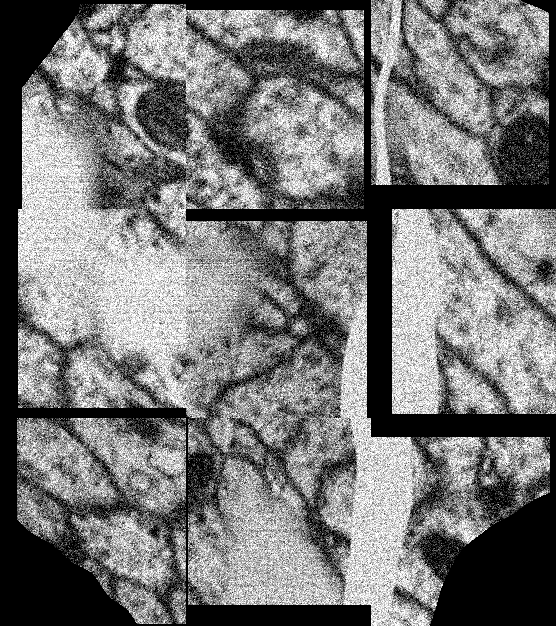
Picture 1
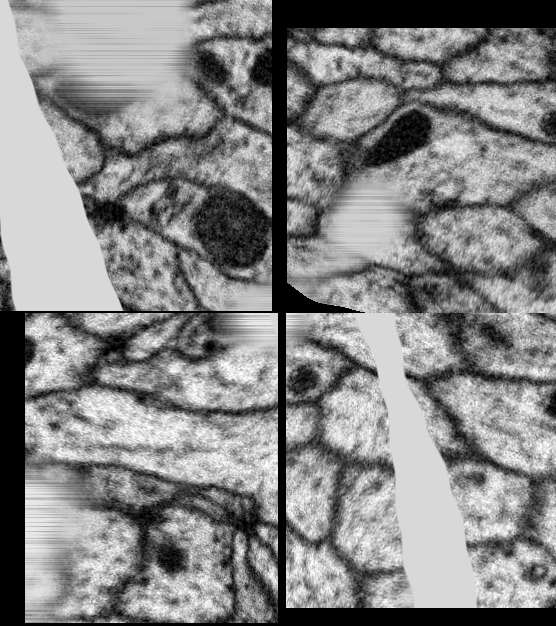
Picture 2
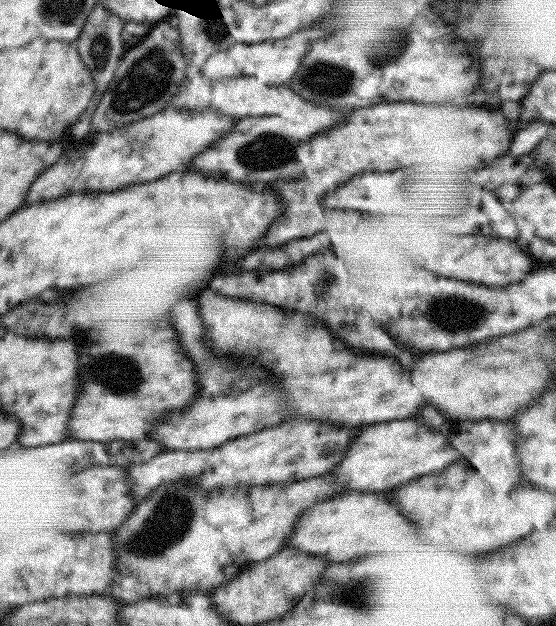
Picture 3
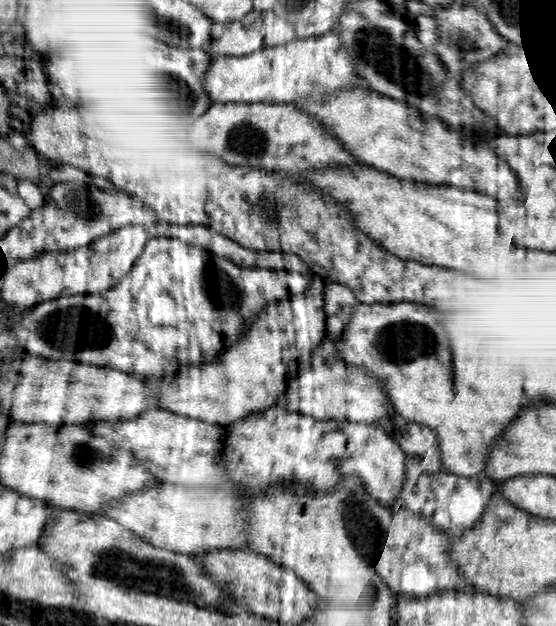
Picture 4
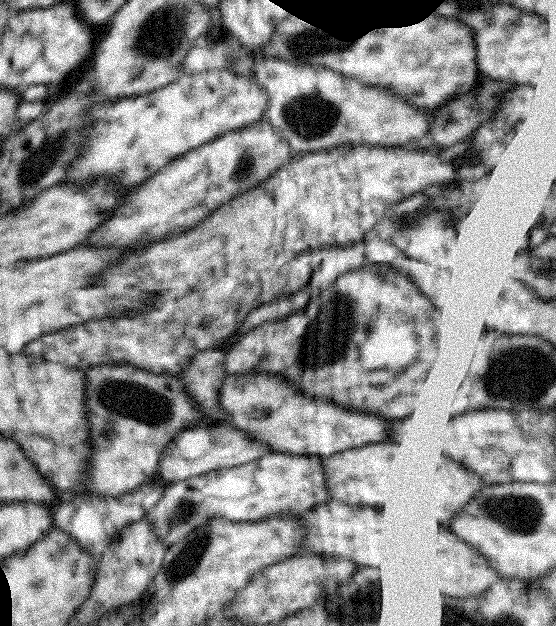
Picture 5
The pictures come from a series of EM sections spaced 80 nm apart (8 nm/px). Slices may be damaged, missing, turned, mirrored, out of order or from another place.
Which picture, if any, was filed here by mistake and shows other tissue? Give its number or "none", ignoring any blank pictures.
none

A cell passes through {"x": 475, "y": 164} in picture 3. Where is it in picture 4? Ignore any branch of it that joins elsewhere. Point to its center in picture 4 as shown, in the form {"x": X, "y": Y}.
{"x": 179, "y": 186}

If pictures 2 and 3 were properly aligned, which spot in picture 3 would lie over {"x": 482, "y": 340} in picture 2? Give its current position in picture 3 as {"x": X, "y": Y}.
{"x": 447, "y": 321}

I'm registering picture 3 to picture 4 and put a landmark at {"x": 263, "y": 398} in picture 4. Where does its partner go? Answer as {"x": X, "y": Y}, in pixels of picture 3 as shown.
{"x": 291, "y": 413}

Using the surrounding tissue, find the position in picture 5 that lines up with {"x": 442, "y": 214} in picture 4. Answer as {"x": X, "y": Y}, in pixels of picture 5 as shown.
{"x": 26, "y": 280}

